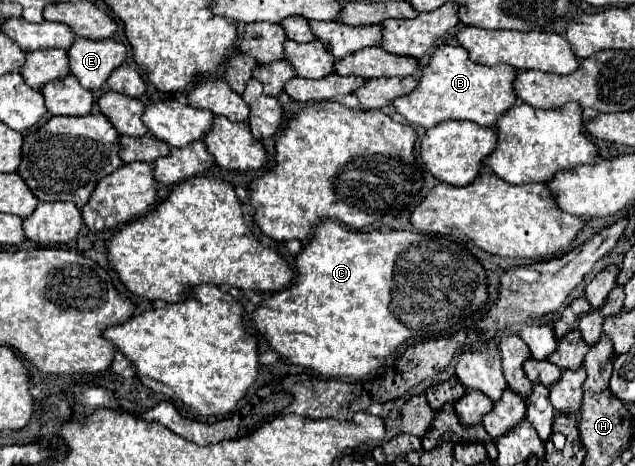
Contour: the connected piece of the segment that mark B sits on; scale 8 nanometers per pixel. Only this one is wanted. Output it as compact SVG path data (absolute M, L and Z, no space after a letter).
M441 44L429 58L429 64L423 68L417 86L407 96L395 98L393 108L405 118L411 126L431 128L445 120L471 120L481 126L493 128L495 122L515 104L513 80L515 68L507 64L481 66L469 60L467 50L459 46Z

